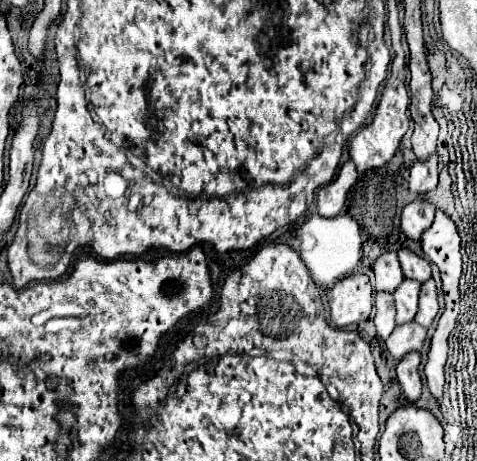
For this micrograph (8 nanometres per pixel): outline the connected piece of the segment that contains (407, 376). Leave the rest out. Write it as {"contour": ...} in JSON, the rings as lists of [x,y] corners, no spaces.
{"contour":[[[410,351],[396,365],[396,375],[398,375],[400,387],[402,387],[404,395],[408,397],[408,401],[416,401],[420,397],[422,383],[420,383],[418,365],[420,365],[420,353],[418,351]]]}

